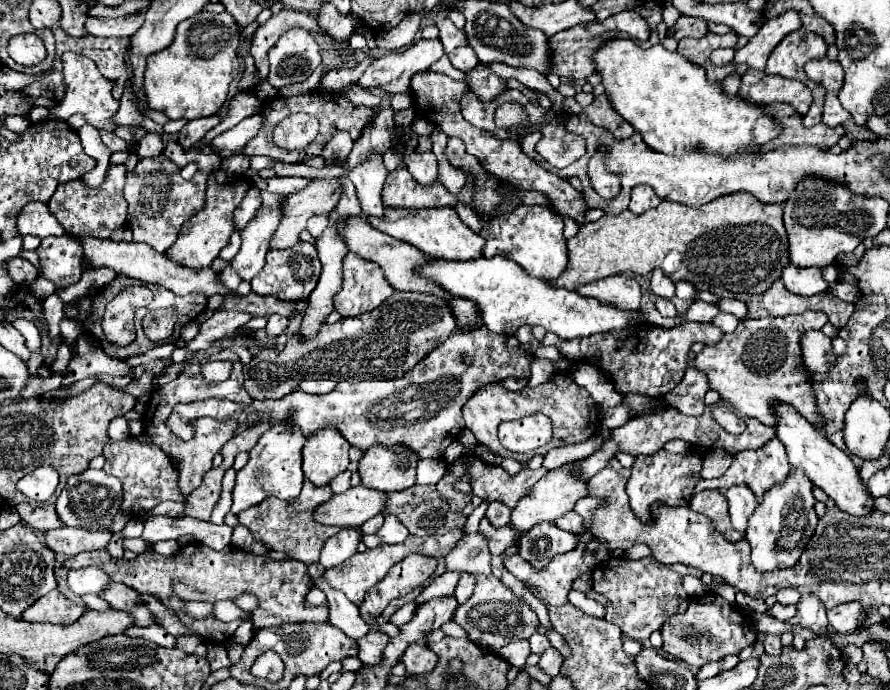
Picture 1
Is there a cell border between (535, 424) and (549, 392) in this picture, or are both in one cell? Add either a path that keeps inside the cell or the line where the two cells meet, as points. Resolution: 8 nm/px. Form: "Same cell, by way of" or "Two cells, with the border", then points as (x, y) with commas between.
Two cells, with the border (529, 451), (544, 446), (553, 438), (551, 419), (545, 414), (536, 413), (520, 420), (508, 422)

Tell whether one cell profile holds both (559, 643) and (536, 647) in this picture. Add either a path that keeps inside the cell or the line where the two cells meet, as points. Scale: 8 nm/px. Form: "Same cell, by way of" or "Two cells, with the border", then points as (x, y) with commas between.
Two cells, with the border (537, 633), (545, 634), (549, 638), (550, 647)

